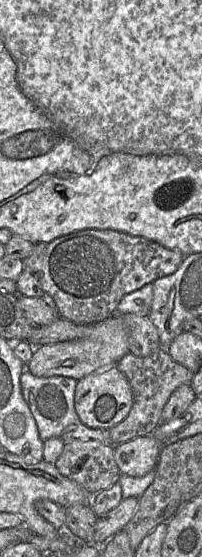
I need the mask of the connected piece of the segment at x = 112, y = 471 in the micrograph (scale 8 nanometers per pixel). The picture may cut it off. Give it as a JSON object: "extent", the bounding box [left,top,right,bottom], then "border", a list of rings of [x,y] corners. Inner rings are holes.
{"extent":[54,439,121,495],"border":[[[76,439],[65,443],[54,465],[63,476],[95,495],[116,484],[121,476],[113,448],[97,440]]]}

